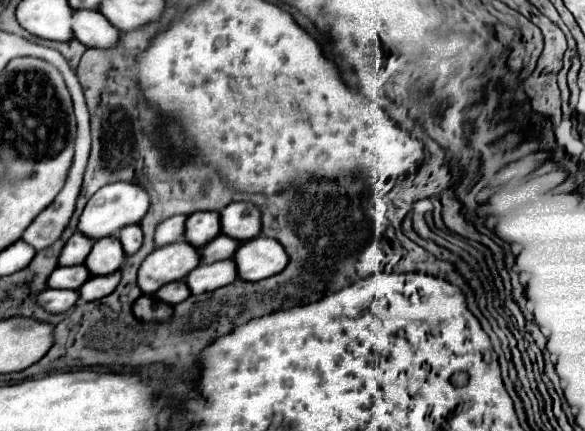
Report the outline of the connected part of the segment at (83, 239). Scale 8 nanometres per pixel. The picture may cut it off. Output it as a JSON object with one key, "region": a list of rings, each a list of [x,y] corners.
{"region":[[[76,232],[70,242],[66,242],[64,250],[62,250],[62,258],[58,258],[60,266],[76,266],[76,264],[84,264],[86,256],[92,250],[92,240],[88,236],[84,236],[82,232]]]}

